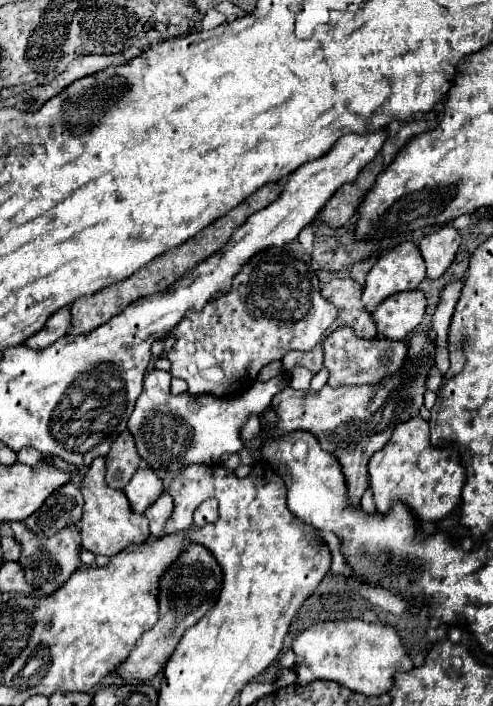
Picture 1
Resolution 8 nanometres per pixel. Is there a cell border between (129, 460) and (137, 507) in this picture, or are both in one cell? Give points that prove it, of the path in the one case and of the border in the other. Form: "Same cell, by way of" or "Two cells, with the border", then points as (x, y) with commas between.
Two cells, with the border (123, 490), (134, 476), (134, 473), (143, 464)

